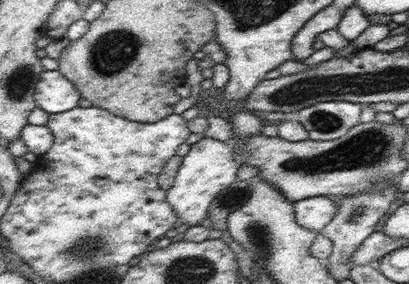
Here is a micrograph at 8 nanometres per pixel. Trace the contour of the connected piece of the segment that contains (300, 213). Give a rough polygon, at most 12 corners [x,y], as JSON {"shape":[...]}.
{"shape":[[320,195],[293,204],[298,225],[321,233],[338,201]]}

